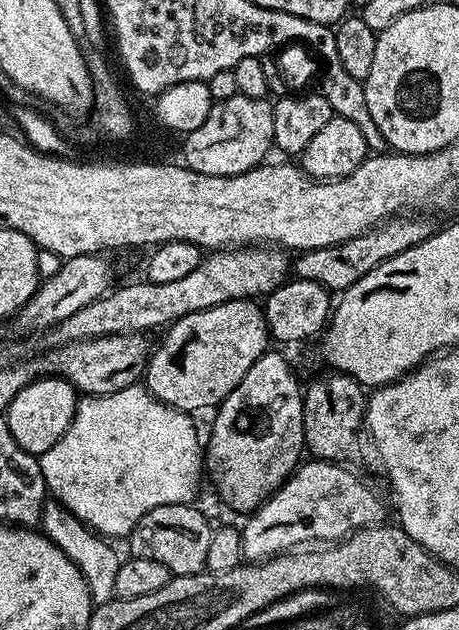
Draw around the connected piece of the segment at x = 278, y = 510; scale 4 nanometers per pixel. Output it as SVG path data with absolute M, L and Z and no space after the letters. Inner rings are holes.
M306 462L297 465L280 488L247 515L248 523L242 526L245 559L274 558L309 544L336 544L357 530L385 521L383 500L352 468L338 462Z

